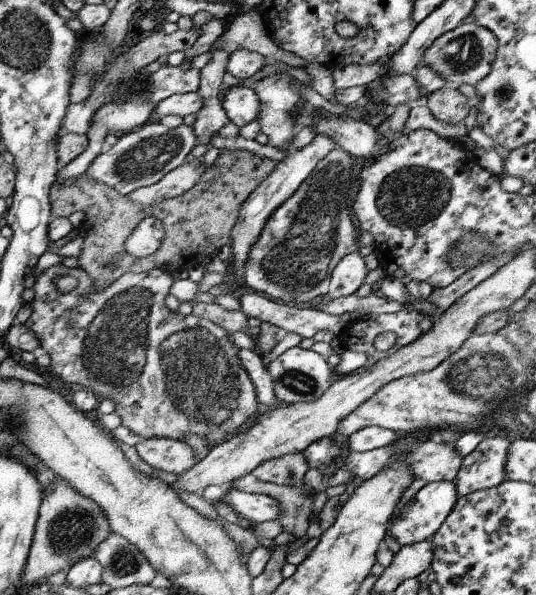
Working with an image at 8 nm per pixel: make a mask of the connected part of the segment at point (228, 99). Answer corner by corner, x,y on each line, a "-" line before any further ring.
226,81
226,92
222,94
221,108
224,114
237,129
256,119
260,109
260,102
252,87
236,85
236,82

